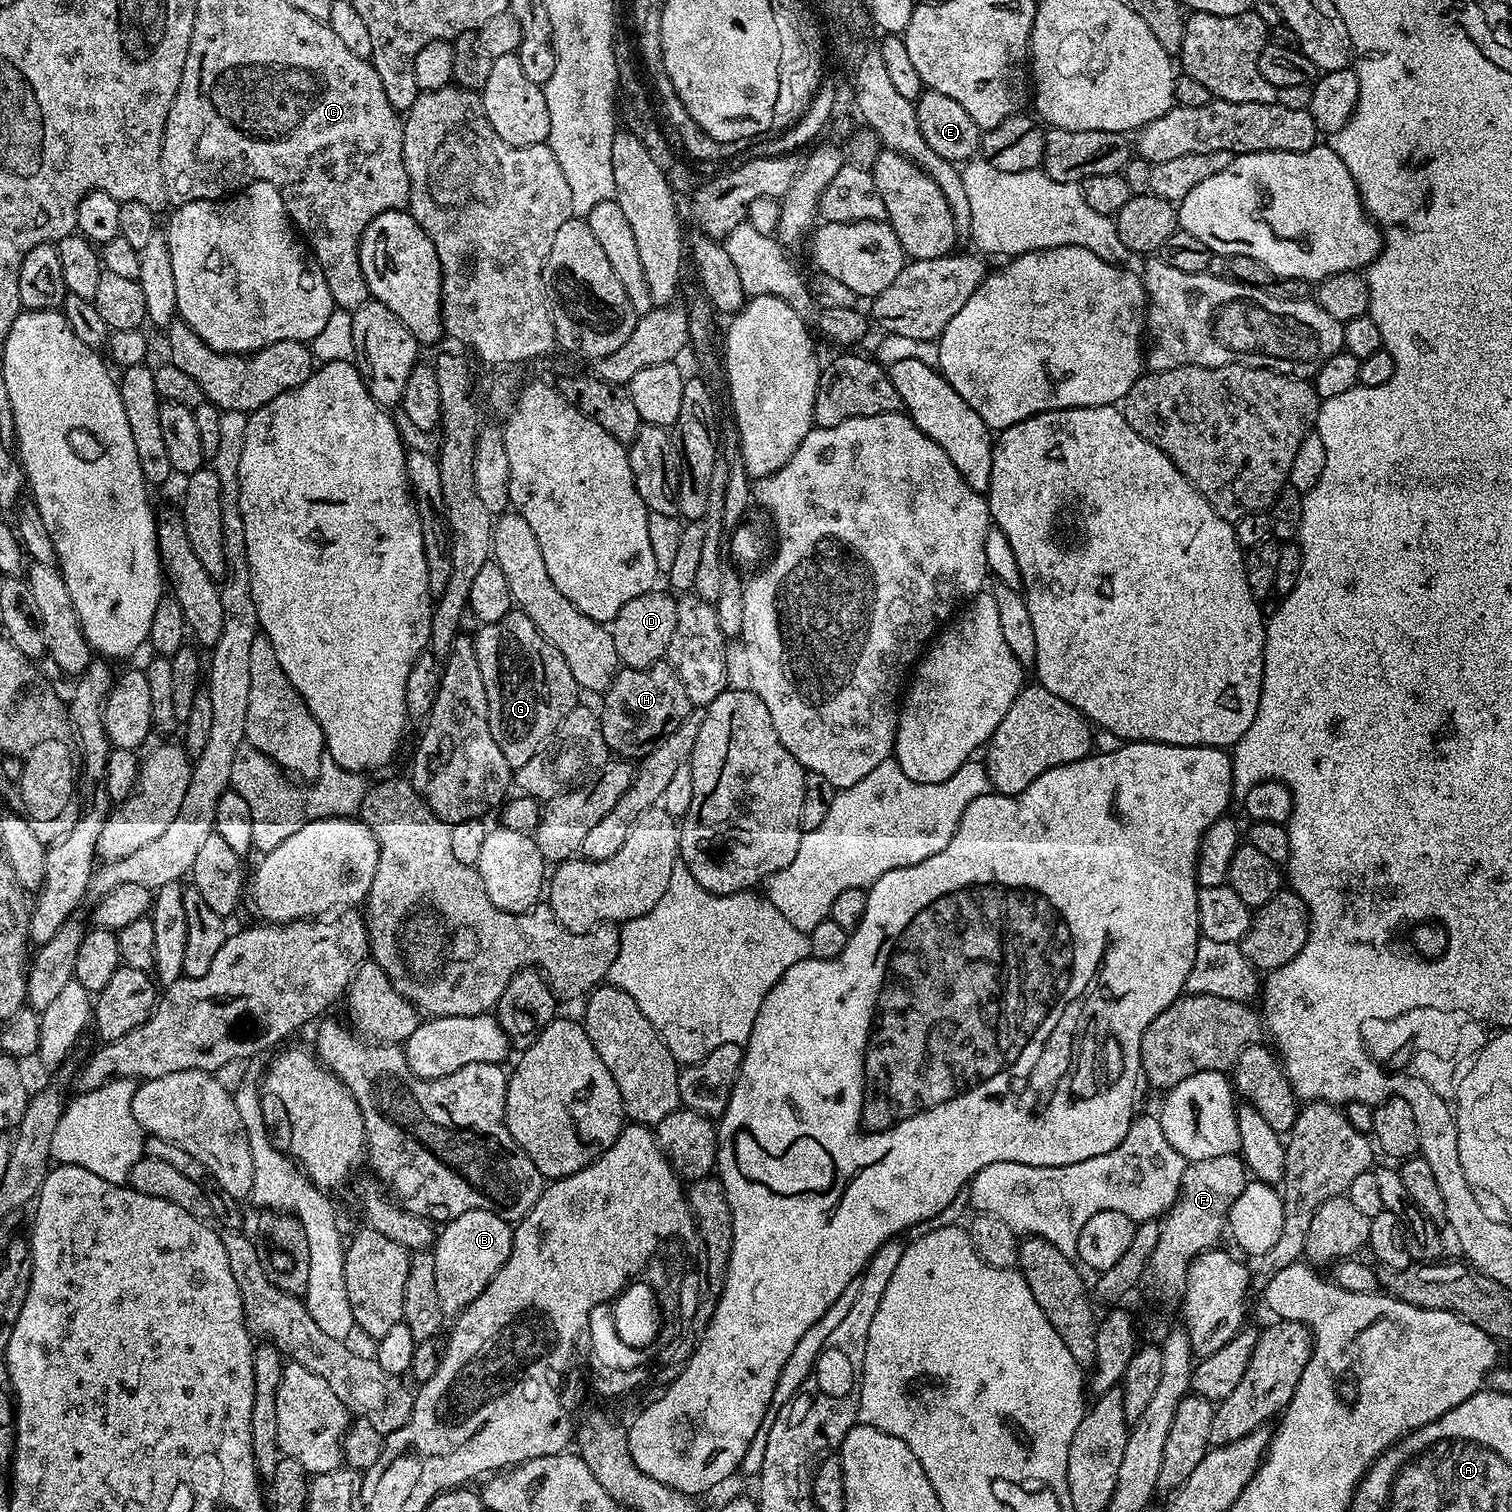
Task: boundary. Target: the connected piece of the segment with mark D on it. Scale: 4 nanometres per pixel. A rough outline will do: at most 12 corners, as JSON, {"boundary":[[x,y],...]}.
{"boundary":[[653,590],[630,598],[610,621],[625,668],[668,655],[677,597]]}

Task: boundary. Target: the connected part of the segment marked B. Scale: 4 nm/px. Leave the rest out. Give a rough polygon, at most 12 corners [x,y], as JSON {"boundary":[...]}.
{"boundary":[[466,1210],[431,1249],[435,1289],[455,1318],[510,1258],[514,1228]]}

